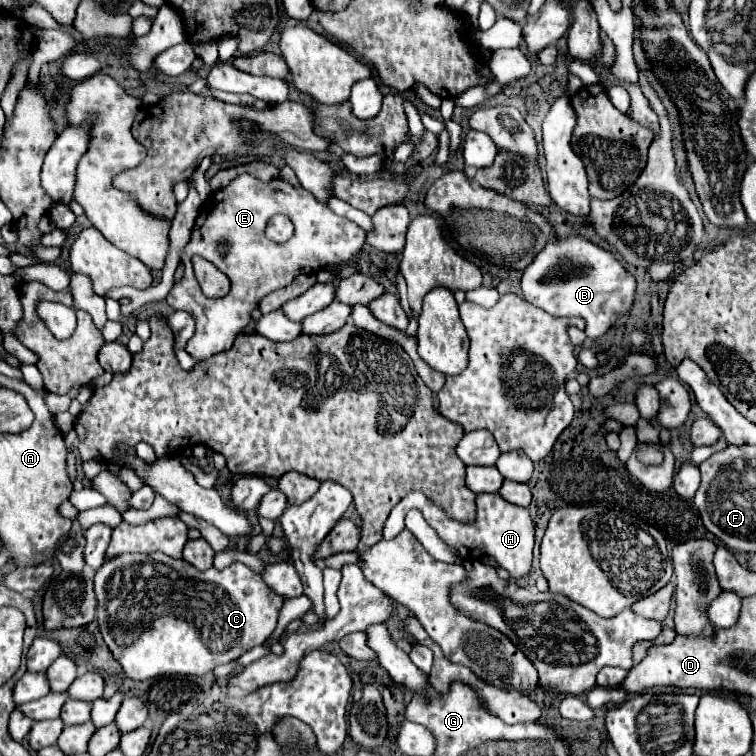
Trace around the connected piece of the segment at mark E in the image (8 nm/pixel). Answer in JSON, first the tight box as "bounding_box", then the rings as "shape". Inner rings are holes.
{"bounding_box":[166,173,366,361],"shape":[[[244,173],[228,187],[212,193],[200,209],[190,241],[180,255],[184,275],[166,297],[170,307],[188,311],[196,321],[196,337],[186,345],[186,351],[196,361],[206,361],[208,357],[230,349],[234,337],[252,321],[252,311],[268,293],[286,287],[300,273],[312,273],[318,267],[346,263],[364,247],[366,241],[366,231],[356,223],[332,213],[326,205],[320,205],[312,193],[302,187],[292,187],[282,179],[264,183]],[[276,213],[286,215],[294,223],[294,235],[284,243],[276,243],[264,233],[268,219]],[[220,239],[230,243],[226,257],[220,257],[216,251]],[[192,255],[208,259],[230,279],[228,295],[222,299],[206,299],[192,271]]]}

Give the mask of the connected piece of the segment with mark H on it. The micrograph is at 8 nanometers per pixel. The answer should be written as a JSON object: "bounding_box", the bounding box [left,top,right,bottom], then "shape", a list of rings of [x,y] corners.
{"bounding_box":[382,491,534,579],"shape":[[[412,491],[388,515],[386,525],[384,525],[384,533],[382,533],[384,539],[394,539],[404,529],[404,517],[406,517],[406,513],[410,509],[418,509],[424,515],[426,523],[432,529],[436,529],[438,537],[446,545],[458,549],[462,557],[468,557],[468,551],[478,549],[480,555],[490,555],[492,559],[496,559],[496,563],[500,567],[504,567],[510,573],[512,579],[518,579],[518,577],[526,575],[530,571],[530,567],[532,567],[534,523],[532,523],[530,515],[528,515],[528,509],[504,501],[498,493],[494,493],[494,495],[492,493],[484,493],[484,495],[480,493],[476,497],[476,511],[478,511],[476,513],[476,521],[468,525],[468,523],[460,523],[460,521],[454,521],[454,519],[446,517],[444,511],[436,503],[428,501],[428,497],[424,497],[424,493]]]}

